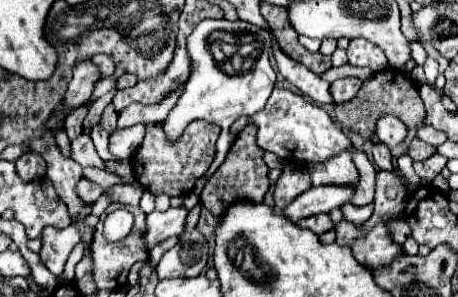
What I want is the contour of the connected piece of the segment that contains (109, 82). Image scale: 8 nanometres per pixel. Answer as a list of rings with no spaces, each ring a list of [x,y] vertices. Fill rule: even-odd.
[[[113,76],[103,78],[101,82],[97,82],[95,92],[93,92],[93,100],[97,100],[97,98],[99,98],[99,96],[103,96],[103,94],[107,94],[109,90],[113,90],[113,88],[115,88],[115,84],[117,84],[117,78],[113,78]]]

